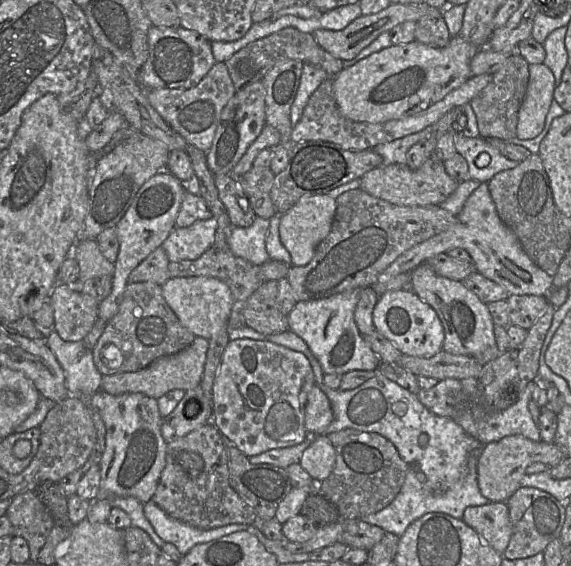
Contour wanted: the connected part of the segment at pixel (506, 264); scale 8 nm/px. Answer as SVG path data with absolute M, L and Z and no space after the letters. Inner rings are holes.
M487 182L481 183L468 197L456 217L456 223L447 230L416 244L399 256L380 275L378 282L386 282L398 274L411 272L429 258L460 247L469 253L477 272L504 287L510 295L547 296L554 288L553 277L529 258L516 235L501 221Z

